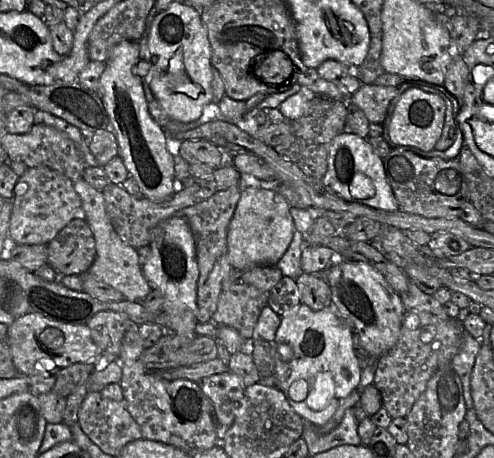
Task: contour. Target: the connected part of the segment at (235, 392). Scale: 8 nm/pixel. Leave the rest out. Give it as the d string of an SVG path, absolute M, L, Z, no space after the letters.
M230 371L205 377L197 384L212 403L216 435L222 441L237 416L246 387L240 377Z

